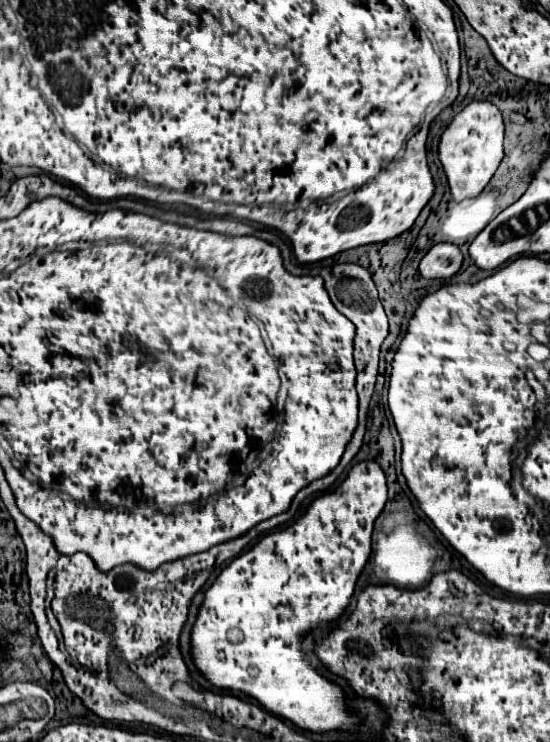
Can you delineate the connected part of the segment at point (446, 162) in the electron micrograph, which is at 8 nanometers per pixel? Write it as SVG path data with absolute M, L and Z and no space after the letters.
M474 100L452 118L452 122L440 136L438 158L448 178L454 202L474 198L484 190L484 186L490 182L490 178L494 176L496 168L504 158L502 140L504 140L502 112L488 100Z

